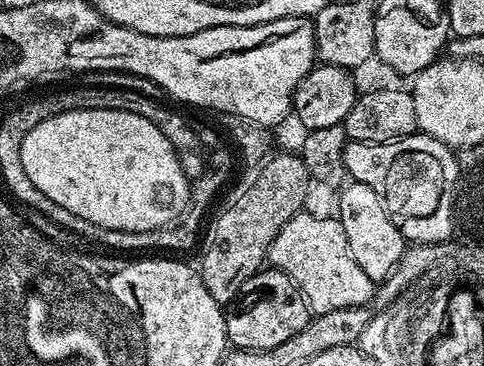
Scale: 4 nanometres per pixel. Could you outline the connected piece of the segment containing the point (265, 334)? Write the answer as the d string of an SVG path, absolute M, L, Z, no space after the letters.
M262 269L253 276L251 287L257 290L257 296L246 307L233 312L230 310L225 316L225 337L236 350L275 349L275 345L291 341L299 329L308 325L311 318L309 303L285 272Z

